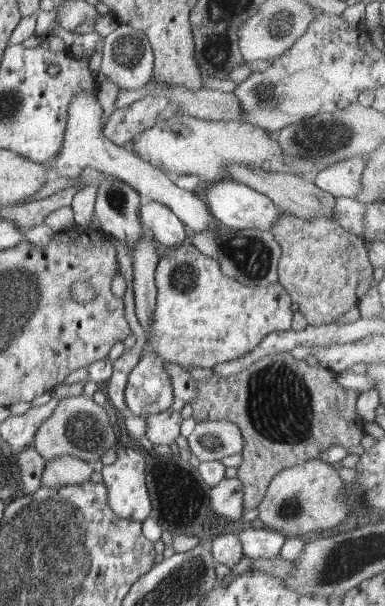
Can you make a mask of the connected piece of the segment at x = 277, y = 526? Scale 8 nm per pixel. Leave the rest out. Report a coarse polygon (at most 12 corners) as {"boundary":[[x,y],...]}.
{"boundary":[[309,459],[268,484],[257,523],[298,536],[351,512],[333,465]]}

